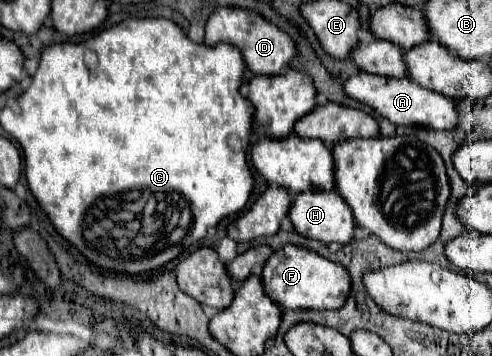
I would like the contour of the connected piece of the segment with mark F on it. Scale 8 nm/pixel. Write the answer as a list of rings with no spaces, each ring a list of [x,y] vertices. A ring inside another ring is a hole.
[[[286,245],[272,253],[262,269],[264,293],[276,303],[284,313],[298,309],[340,309],[350,293],[350,277],[342,265],[336,265],[314,251]]]

